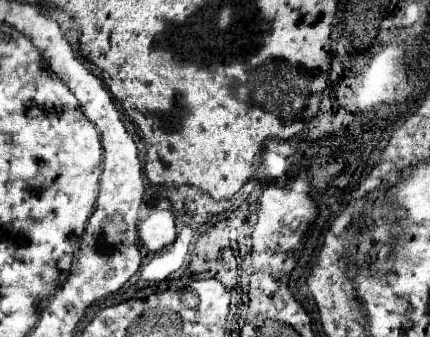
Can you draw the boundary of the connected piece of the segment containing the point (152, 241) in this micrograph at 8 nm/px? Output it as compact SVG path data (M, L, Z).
M153 211L139 225L139 239L149 251L161 251L175 241L175 221L171 211Z

